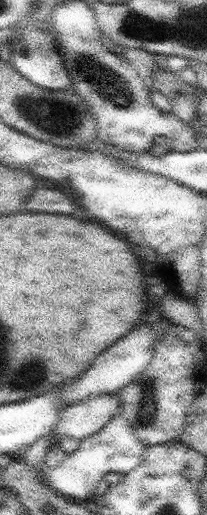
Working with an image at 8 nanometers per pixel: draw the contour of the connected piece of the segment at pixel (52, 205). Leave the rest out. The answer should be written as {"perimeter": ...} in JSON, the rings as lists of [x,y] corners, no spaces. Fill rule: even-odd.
{"perimeter":[[[40,187],[32,193],[32,199],[26,203],[26,211],[32,213],[60,213],[70,215],[76,209],[76,201],[58,189]]]}

